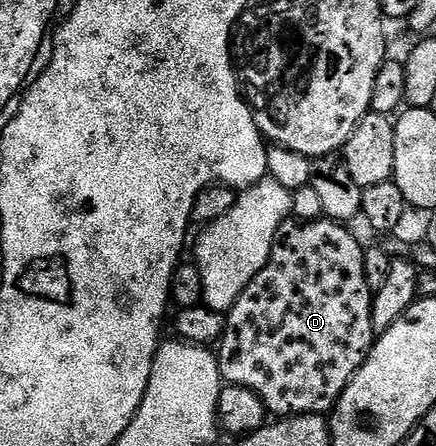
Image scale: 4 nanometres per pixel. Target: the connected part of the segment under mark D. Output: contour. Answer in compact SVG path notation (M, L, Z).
M324 216L315 222L300 222L298 220L284 222L275 233L273 248L269 252L269 260L265 264L265 268L261 268L261 272L257 272L257 276L248 284L245 292L241 292L241 296L237 296L237 304L233 304L233 308L226 311L227 327L217 343L219 371L224 383L232 386L244 386L257 392L257 396L265 404L268 415L271 416L326 415L334 407L336 400L343 395L343 390L351 383L352 376L363 367L363 361L367 359L367 352L377 337L371 315L373 292L365 280L364 249L364 246L353 240L353 236L347 231L347 227L342 221L331 221Z

